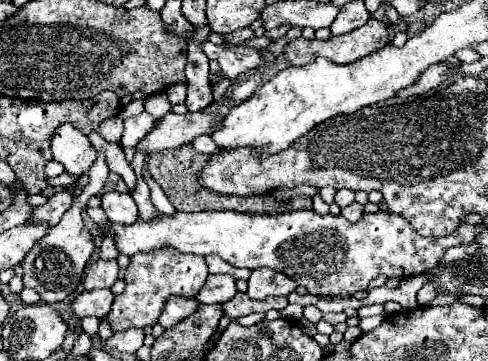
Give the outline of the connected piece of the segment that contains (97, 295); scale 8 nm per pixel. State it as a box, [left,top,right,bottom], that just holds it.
[70,290,112,318]

